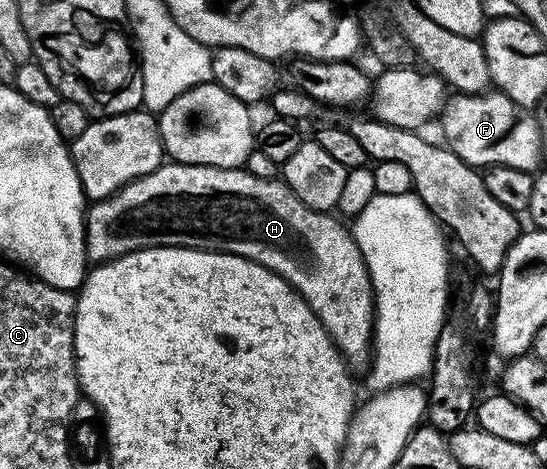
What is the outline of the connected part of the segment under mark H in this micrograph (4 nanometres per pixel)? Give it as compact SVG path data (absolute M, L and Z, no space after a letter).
M164 163L156 171L144 175L135 181L129 181L125 187L114 193L113 196L103 201L95 202L86 215L86 252L87 258L94 263L112 261L124 254L134 253L137 249L157 249L159 247L173 247L176 249L207 249L209 253L231 253L237 257L243 257L254 261L257 265L264 266L268 271L280 275L292 286L298 294L308 303L308 307L318 316L320 323L328 331L328 335L334 340L334 346L338 352L346 358L351 366L362 365L371 360L372 342L374 340L374 290L370 287L370 276L366 271L366 264L362 261L362 252L358 250L354 242L354 234L349 228L341 225L343 222L337 216L330 213L318 213L310 209L301 201L290 188L281 180L268 181L260 179L256 175L241 169L216 169L207 165L179 165L177 163Z

